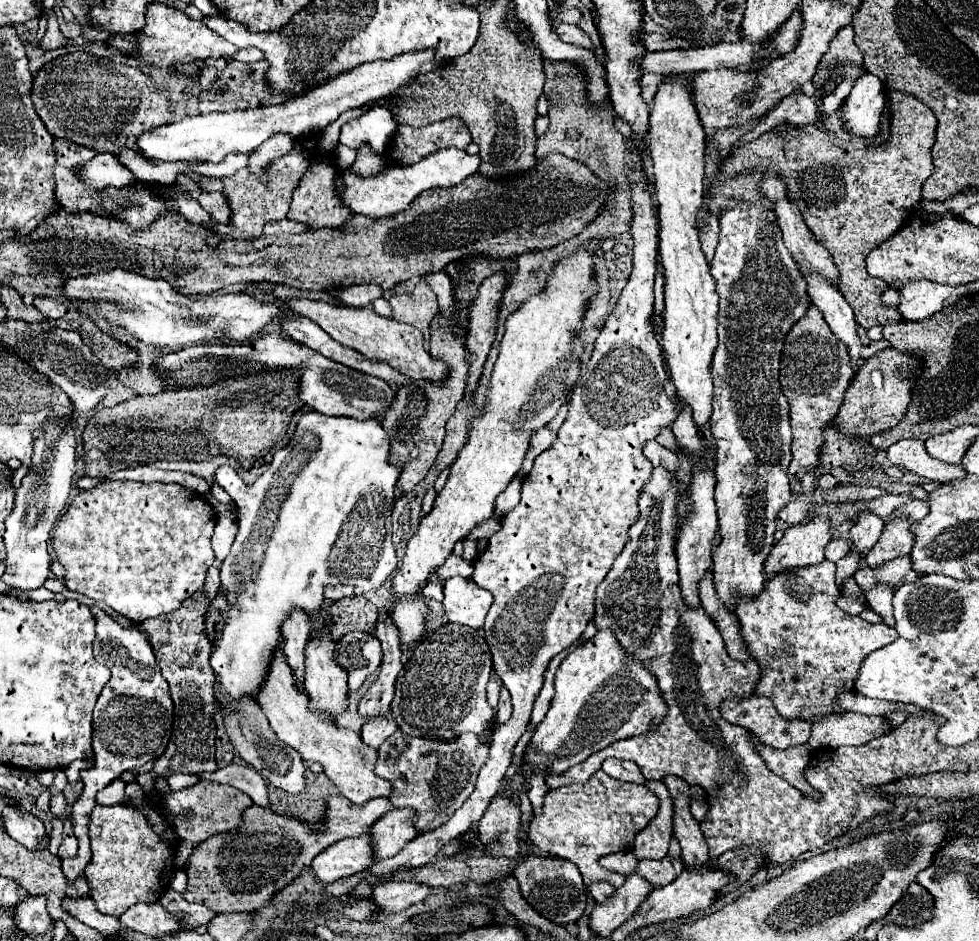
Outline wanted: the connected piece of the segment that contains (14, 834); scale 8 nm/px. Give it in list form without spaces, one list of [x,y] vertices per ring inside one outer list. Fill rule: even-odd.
[[[10,807],[8,811],[4,811],[4,827],[12,839],[22,843],[30,851],[42,849],[44,845],[40,841],[44,837],[48,837],[44,823],[36,815],[28,813],[24,809],[16,811],[16,807]]]

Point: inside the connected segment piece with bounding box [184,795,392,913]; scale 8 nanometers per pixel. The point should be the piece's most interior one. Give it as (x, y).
(241, 870)

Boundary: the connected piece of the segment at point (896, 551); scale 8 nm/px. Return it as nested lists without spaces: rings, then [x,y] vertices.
[[[896,519],[892,527],[884,527],[876,547],[866,555],[866,565],[870,569],[882,567],[886,561],[908,555],[912,549],[912,531],[908,531],[910,519]]]

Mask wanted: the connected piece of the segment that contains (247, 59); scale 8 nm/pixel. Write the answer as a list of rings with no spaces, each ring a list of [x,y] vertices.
[[[248,47],[248,49],[238,49],[234,55],[224,55],[226,61],[242,61],[242,63],[254,63],[260,61],[264,57],[264,53],[260,49]]]

